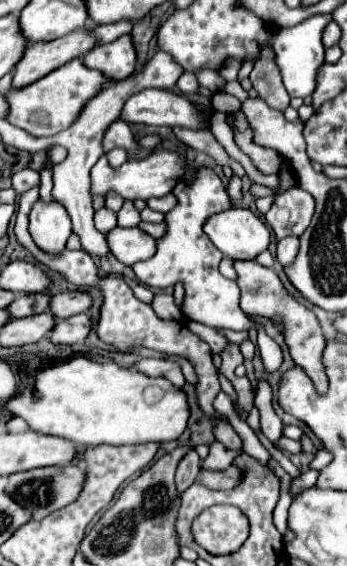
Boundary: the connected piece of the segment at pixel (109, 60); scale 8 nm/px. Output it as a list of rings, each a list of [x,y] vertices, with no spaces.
[[[123,35],[113,43],[103,43],[85,53],[83,61],[89,69],[99,69],[107,79],[127,79],[135,71],[135,49],[131,35]]]

